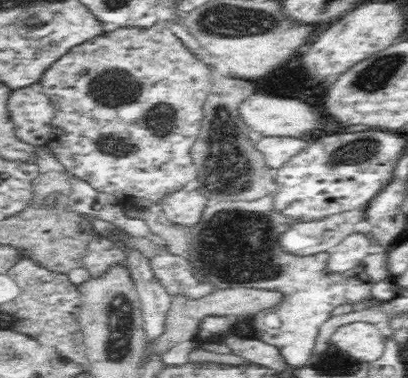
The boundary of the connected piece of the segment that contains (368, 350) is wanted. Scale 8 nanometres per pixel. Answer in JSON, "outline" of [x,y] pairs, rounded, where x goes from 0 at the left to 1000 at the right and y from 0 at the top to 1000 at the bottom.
{"outline":[[[873,839],[863,854],[826,865],[809,889],[806,910],[850,934],[880,958],[929,952],[946,913],[946,897],[934,889],[931,862],[890,852]]]}

